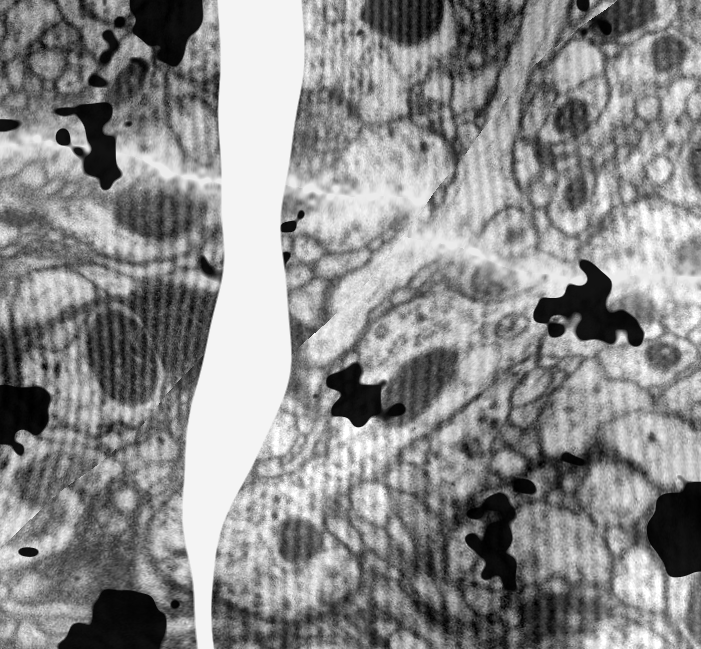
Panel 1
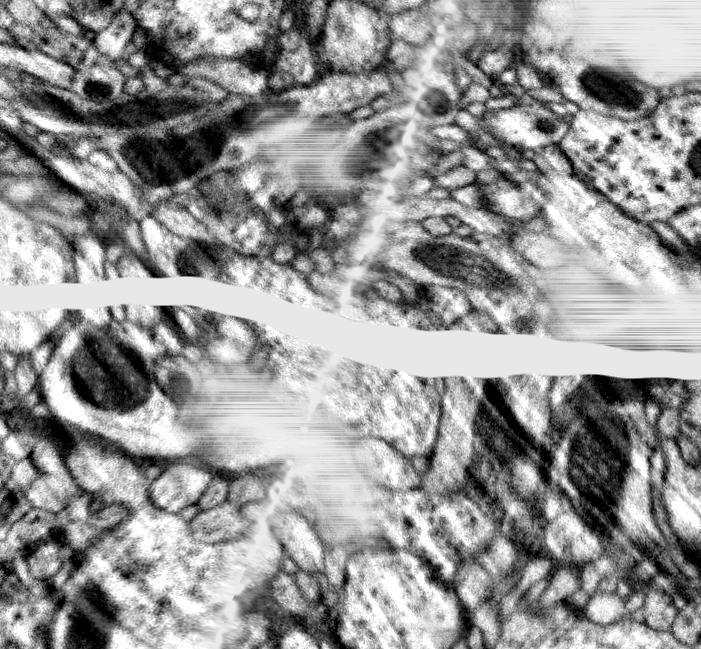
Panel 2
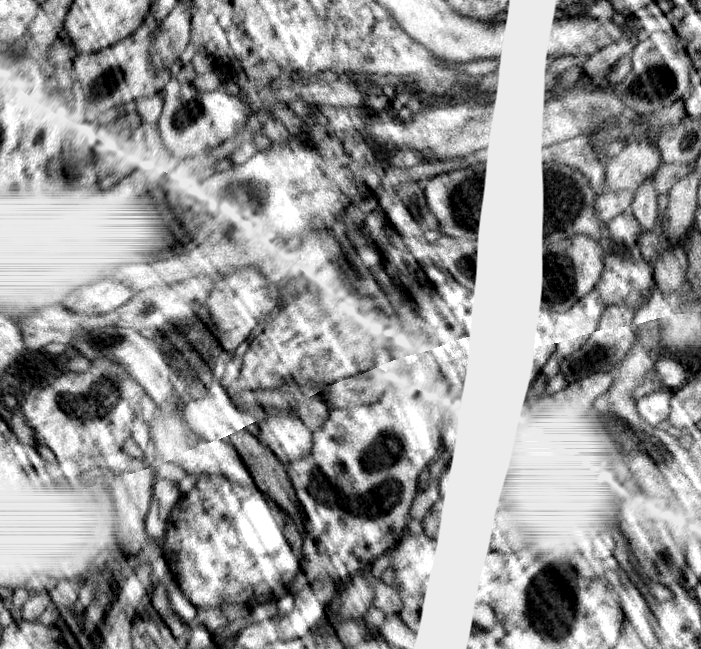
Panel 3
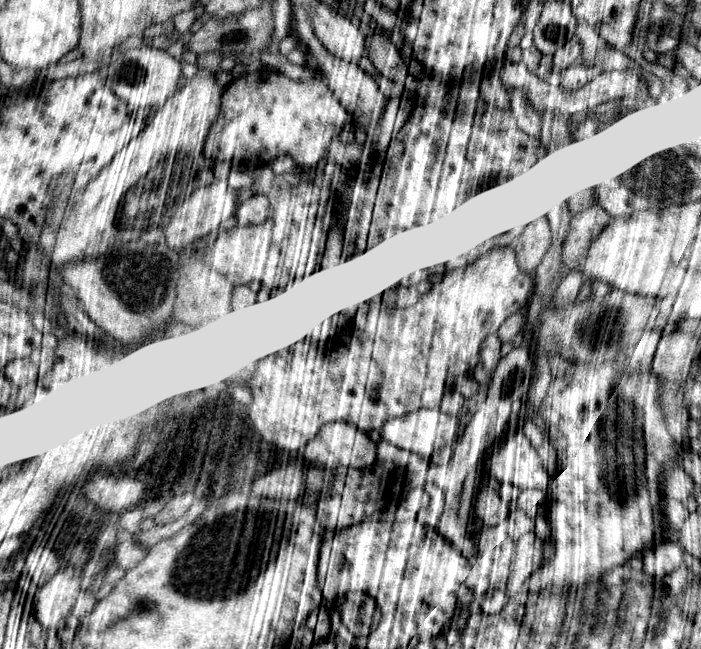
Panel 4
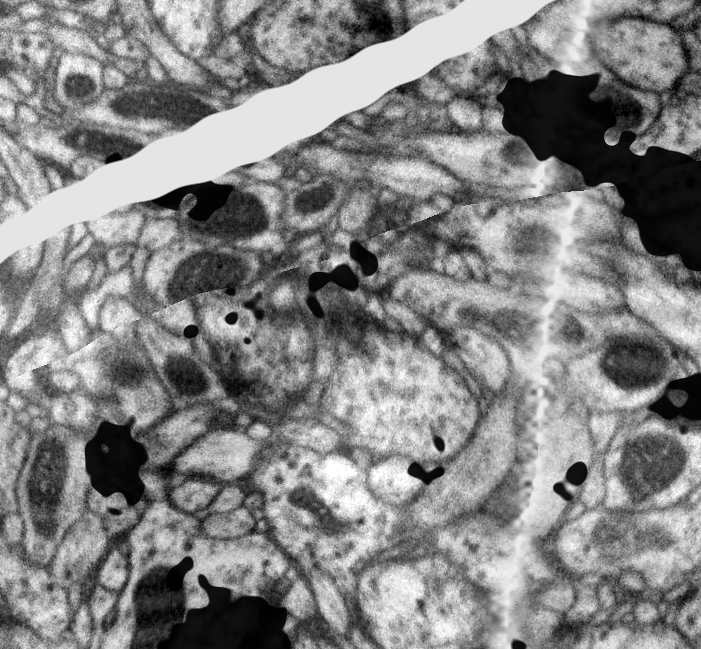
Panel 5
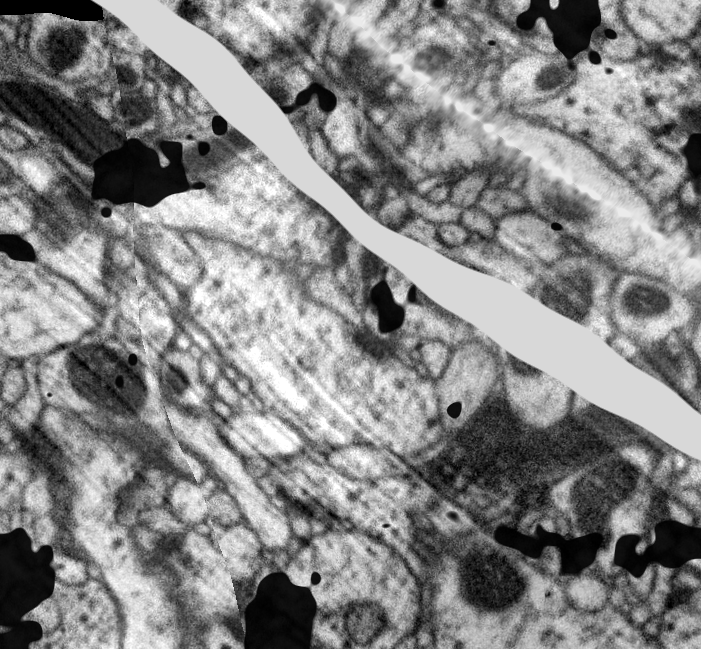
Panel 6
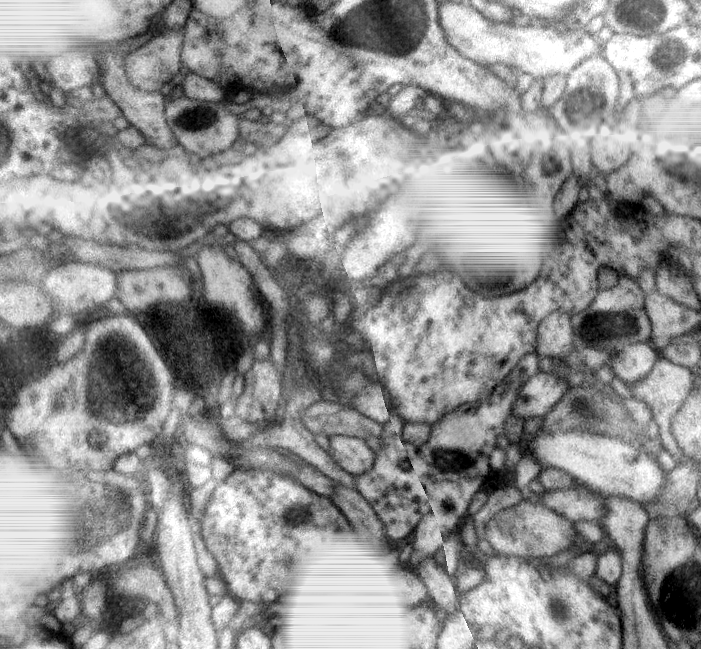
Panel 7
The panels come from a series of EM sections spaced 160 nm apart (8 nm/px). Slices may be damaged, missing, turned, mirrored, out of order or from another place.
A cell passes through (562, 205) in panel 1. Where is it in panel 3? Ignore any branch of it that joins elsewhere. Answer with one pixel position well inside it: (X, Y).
(628, 168)

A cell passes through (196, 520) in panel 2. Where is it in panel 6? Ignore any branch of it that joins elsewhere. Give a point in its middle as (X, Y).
(220, 507)

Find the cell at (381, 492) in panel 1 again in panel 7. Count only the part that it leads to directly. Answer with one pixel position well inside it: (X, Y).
(351, 453)

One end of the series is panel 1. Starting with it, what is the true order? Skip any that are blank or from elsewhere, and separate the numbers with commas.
1, 7, 3, 5, 2, 6, 4

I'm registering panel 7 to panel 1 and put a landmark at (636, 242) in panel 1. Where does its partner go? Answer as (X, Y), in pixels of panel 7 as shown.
(593, 235)

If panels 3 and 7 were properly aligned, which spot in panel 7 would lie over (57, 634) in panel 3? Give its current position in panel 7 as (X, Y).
(89, 630)

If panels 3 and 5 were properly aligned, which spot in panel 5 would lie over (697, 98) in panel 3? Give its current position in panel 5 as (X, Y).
(40, 115)

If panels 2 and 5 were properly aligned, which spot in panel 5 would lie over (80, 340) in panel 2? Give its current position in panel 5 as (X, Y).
(48, 340)

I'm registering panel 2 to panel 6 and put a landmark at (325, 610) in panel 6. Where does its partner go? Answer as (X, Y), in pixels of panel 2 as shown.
(350, 626)

